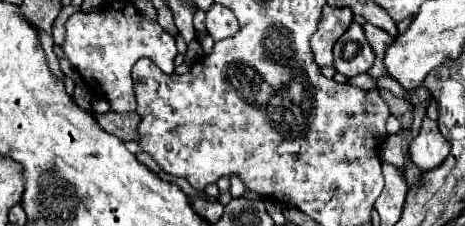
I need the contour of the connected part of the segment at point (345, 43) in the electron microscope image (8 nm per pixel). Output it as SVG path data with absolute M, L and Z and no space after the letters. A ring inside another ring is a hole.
M352 23L348 31L334 45L334 67L346 77L366 73L374 63L374 51L370 49L362 25Z

